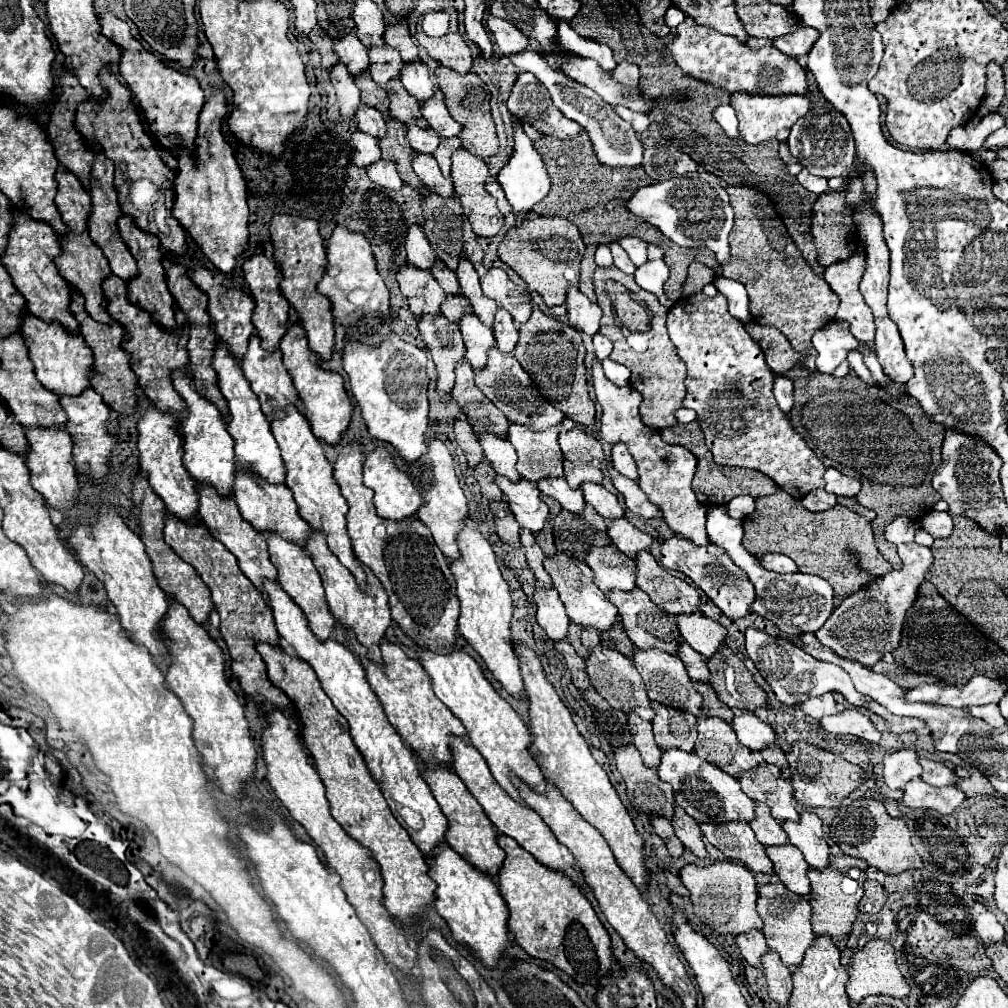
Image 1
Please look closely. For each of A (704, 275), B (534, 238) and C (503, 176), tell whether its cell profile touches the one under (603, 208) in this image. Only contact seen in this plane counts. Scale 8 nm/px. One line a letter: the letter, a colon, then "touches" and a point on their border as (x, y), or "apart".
A: touches (686, 276)
B: touches (570, 222)
C: touches (547, 173)

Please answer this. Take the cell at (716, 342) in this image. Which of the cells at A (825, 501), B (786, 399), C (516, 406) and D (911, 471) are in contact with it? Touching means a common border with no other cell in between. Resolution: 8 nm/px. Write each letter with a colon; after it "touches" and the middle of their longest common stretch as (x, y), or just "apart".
A: touches (812, 490)
B: touches (775, 398)
C: apart
D: touches (806, 441)

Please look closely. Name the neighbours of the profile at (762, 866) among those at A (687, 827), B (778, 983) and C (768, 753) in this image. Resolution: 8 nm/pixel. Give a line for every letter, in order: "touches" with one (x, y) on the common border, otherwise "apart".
A: touches (701, 832)
B: apart
C: apart

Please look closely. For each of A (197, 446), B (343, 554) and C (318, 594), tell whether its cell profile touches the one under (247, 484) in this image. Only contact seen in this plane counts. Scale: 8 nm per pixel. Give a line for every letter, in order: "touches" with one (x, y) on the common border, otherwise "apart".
A: touches (234, 483)
B: touches (296, 507)
C: touches (285, 539)

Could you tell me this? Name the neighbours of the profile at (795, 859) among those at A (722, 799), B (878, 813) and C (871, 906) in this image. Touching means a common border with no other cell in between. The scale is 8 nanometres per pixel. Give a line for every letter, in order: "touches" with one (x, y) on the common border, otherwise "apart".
A: apart
B: apart
C: apart

